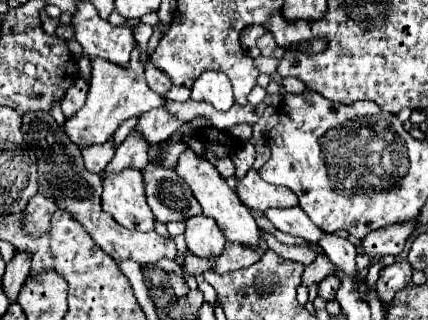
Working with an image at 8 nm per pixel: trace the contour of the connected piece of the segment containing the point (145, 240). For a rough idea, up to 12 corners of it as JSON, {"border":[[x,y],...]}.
{"border":[[23,112],[39,194],[117,262],[175,260],[173,238],[125,230],[101,176],[49,112]]}

